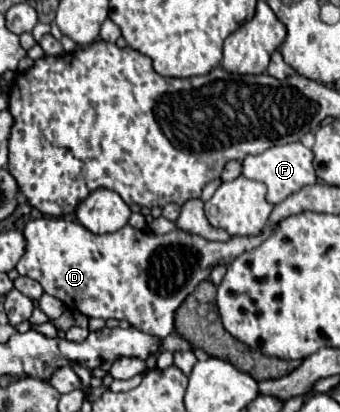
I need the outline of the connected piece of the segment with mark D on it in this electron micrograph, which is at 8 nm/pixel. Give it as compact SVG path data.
M42 217L30 221L24 227L26 253L16 269L20 275L36 279L42 285L44 293L58 297L70 311L78 311L86 317L124 319L132 327L164 339L174 333L174 313L178 311L182 301L196 289L196 285L210 277L212 267L216 267L218 263L232 263L246 249L252 249L254 245L264 241L272 231L272 227L266 227L258 237L232 237L226 243L216 243L182 229L156 235L144 229L134 229L132 225L124 225L116 233L94 235L78 221Z

